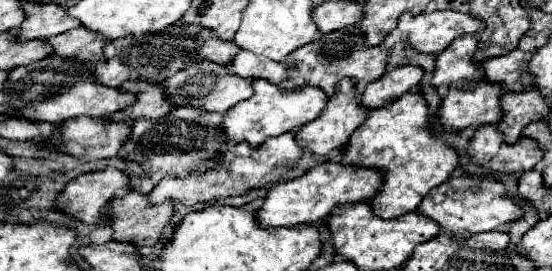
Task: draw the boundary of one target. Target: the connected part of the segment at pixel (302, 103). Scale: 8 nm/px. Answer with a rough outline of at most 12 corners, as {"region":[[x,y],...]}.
{"region":[[254,80],[254,94],[230,108],[226,142],[258,148],[322,112],[320,88],[286,92]]}

